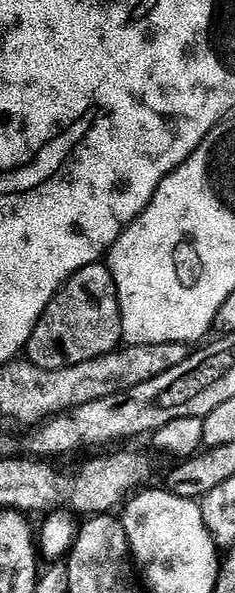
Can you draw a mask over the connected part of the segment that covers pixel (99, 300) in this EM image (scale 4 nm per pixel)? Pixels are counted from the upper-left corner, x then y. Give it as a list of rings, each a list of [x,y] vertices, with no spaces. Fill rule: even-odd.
[[[97,261],[80,268],[62,285],[58,295],[50,301],[48,308],[40,316],[32,336],[26,342],[24,354],[33,366],[39,366],[45,370],[63,370],[110,354],[113,350],[119,349],[122,341],[122,313],[116,280],[112,276],[109,265]]]

